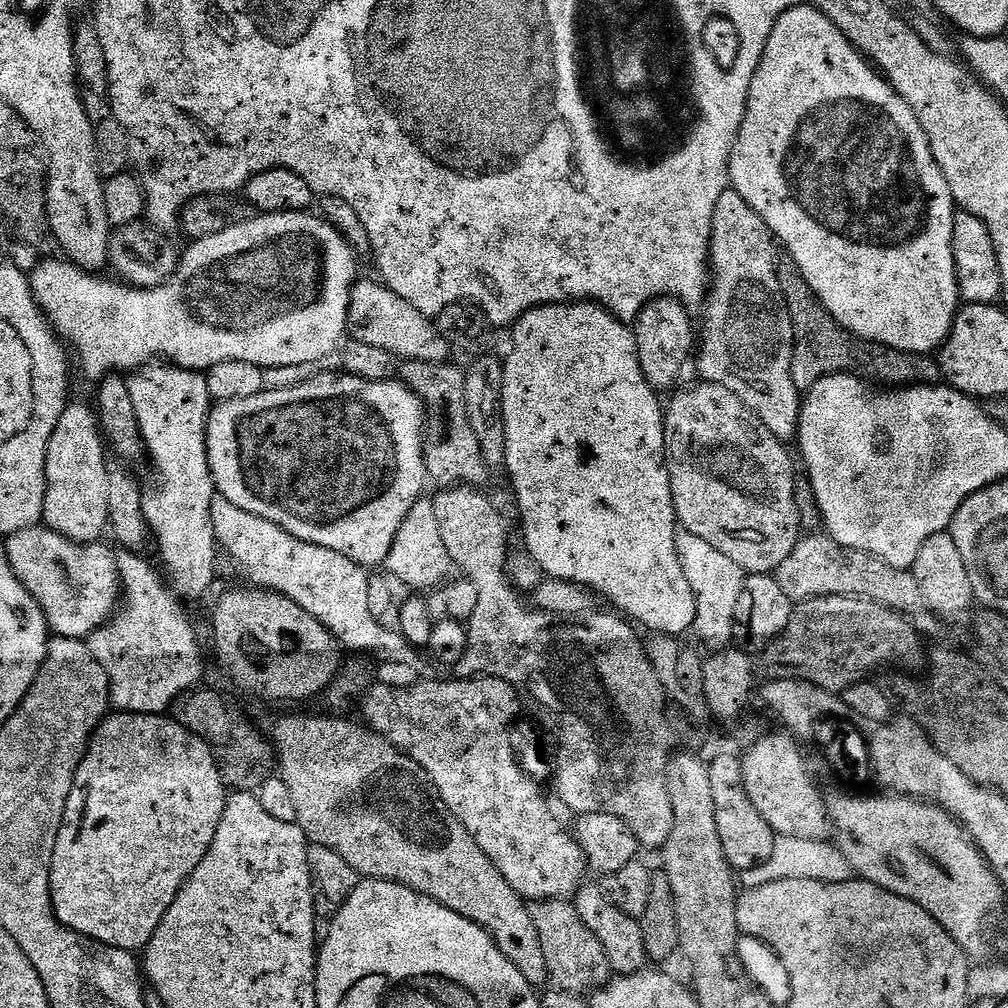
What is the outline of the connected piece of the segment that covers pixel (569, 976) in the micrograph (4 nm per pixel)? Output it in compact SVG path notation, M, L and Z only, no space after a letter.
M537 900L531 909L534 930L538 930L542 954L546 954L551 983L559 991L577 994L592 994L603 988L610 979L606 950L602 942L598 942L598 938L594 938L594 934L582 926L582 918L578 918L575 903L568 900Z

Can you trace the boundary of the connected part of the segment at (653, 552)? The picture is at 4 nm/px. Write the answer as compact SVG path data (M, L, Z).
M569 302L531 308L525 316L516 321L511 332L512 349L508 352L508 360L506 356L503 361L502 410L506 426L504 468L512 475L512 488L516 491L516 504L520 507L520 520L524 523L523 547L536 566L544 571L545 577L569 580L571 584L578 584L595 592L597 597L604 599L605 596L617 608L613 608L617 613L623 614L641 629L649 628L649 633L677 638L683 637L683 632L691 633L696 622L696 599L694 590L690 590L690 582L686 582L686 570L682 570L682 562L676 553L678 521L676 507L672 501L664 447L666 412L662 404L660 408L661 397L649 386L640 369L633 329L617 316L611 316L600 304Z

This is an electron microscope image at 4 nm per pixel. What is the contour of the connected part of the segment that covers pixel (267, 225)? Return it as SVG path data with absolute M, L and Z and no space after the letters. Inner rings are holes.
M307 211L303 212L269 212L257 215L245 224L234 226L230 230L222 230L222 234L214 234L214 238L202 238L189 243L188 249L183 249L179 257L176 272L168 279L167 284L160 284L157 288L133 288L123 282L111 284L103 280L100 274L77 268L71 262L60 260L44 260L33 272L30 272L32 295L36 298L36 305L46 317L53 333L61 341L69 340L76 356L80 359L80 368L84 376L93 382L99 382L106 376L113 375L114 370L139 370L159 358L177 368L187 368L190 372L203 373L205 370L218 366L218 362L250 362L259 368L281 368L282 366L302 366L319 360L327 361L328 355L337 351L338 345L345 339L349 331L348 311L350 310L350 298L352 287L358 279L356 273L357 253L345 242L344 236L334 230L332 224L321 218L313 216Z

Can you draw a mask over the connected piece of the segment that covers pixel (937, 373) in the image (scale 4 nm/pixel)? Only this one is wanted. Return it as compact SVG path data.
M781 251L776 258L776 273L778 274L778 282L780 289L784 295L784 301L788 307L790 314L790 322L794 330L794 342L792 343L792 381L794 386L801 394L806 394L813 386L822 378L827 376L838 376L849 371L851 364L856 364L855 371L861 377L869 378L873 376L876 380L881 380L884 386L932 386L941 379L942 373L939 363L931 355L928 354L909 354L900 352L897 348L887 348L885 344L873 344L864 342L856 348L857 341L851 332L829 314L822 306L822 302L814 294L814 290L810 290L810 286L806 282L806 278L802 278L802 274L798 270L798 266L794 262L794 258L789 252Z

